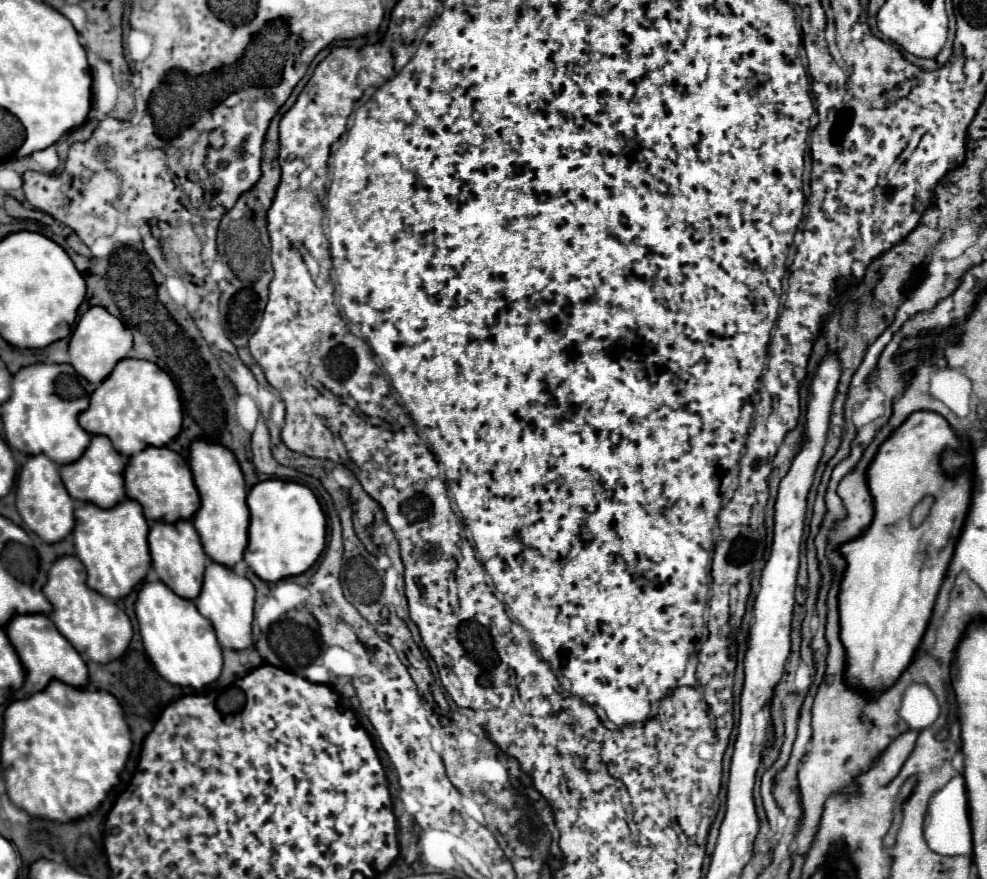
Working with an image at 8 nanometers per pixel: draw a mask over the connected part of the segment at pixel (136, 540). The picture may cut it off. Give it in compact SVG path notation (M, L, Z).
M123 500L111 510L85 502L75 510L75 520L75 552L87 570L87 586L111 600L129 596L151 568L147 550L149 524L143 516L143 508L135 500Z

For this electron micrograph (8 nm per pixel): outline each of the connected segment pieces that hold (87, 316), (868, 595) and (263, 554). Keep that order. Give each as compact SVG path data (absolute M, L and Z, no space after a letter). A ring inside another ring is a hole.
M95 306L95 308L89 308L75 326L75 332L69 340L69 356L71 356L69 362L91 384L101 384L111 374L113 366L119 360L127 358L131 346L133 346L131 330L119 318L109 314L105 308Z
M915 412L899 430L895 430L895 434L891 434L887 442L883 442L879 454L873 458L867 470L867 484L875 500L875 518L863 536L841 546L841 552L847 560L847 570L839 590L841 642L847 650L845 678L847 684L857 690L877 694L889 688L915 658L929 626L935 598L947 574L971 504L971 476L959 474L957 478L949 478L939 464L939 454L947 448L961 448L961 440L949 422L935 412ZM925 496L933 496L935 502L925 522L921 526L913 526L909 520L911 510Z
M265 480L251 488L247 506L251 524L245 562L261 580L279 582L307 572L317 562L325 548L327 520L315 494L307 486L285 480Z

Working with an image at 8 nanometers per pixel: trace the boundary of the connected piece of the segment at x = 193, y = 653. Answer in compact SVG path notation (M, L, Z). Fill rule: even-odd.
M145 582L137 594L135 614L145 652L167 682L199 690L219 678L223 668L221 646L211 622L199 614L191 600L179 598L173 590L167 590L163 582Z

